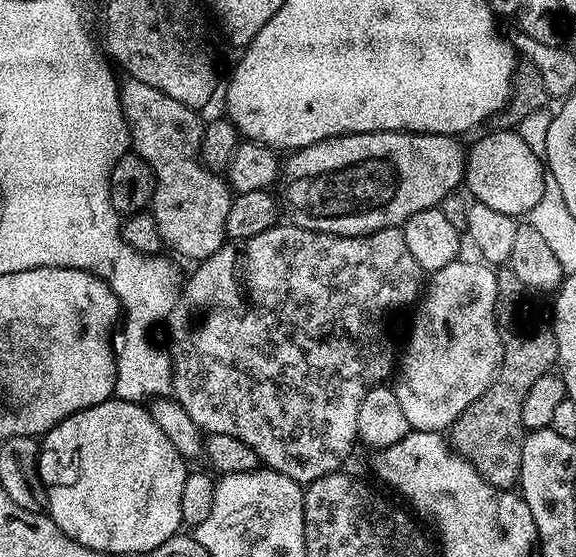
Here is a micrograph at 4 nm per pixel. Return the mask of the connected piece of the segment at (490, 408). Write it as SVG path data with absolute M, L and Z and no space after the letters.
M493 384L484 391L466 411L457 418L450 429L450 444L456 455L468 460L496 488L515 489L520 482L522 446L526 429L516 428L516 412L522 414L524 399L510 388L498 392Z

